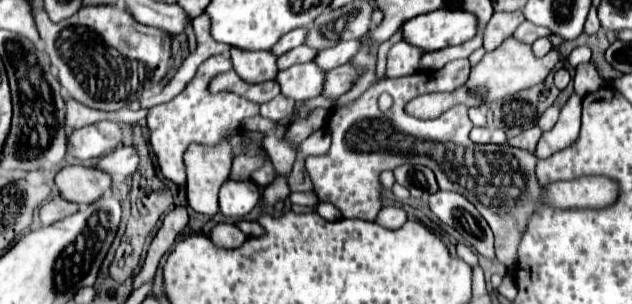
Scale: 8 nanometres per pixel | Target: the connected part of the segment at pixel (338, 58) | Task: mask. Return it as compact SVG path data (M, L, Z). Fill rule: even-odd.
M359 39L357 41L345 41L345 43L339 43L331 49L323 49L317 53L317 57L313 61L317 61L317 65L321 65L321 69L329 71L329 69L335 69L339 65L345 65L357 51L359 51Z

